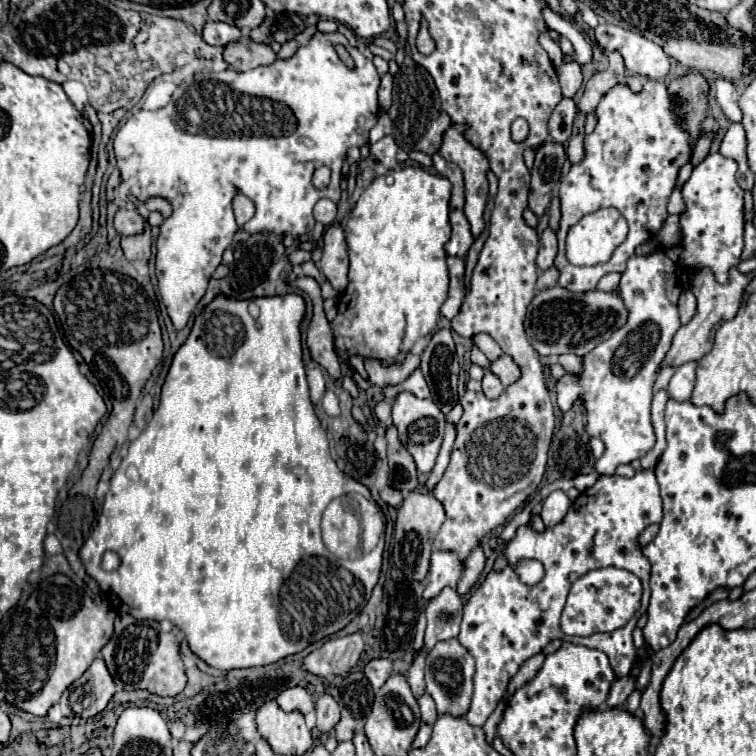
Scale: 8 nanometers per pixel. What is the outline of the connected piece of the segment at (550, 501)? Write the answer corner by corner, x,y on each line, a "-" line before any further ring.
552,491
546,497
546,501
542,505
542,513
540,513
544,525
546,527
552,527
552,525
560,523
566,517
570,505
572,505
572,501
568,499
568,495
564,491

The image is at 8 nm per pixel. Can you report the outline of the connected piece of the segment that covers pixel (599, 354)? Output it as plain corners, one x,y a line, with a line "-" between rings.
708,153
692,169
690,179
682,187
686,211
680,213
680,243
656,249
652,255
628,259
618,289
620,299
630,311
626,325
582,357
582,373
566,373
558,379
558,407
568,411
580,399
586,407
588,435
602,439
606,445
604,455
596,461
600,475
612,475
620,463
640,459
654,445
650,423
652,383
680,327
676,303
680,293
688,289
692,273
710,267
718,283
728,283
730,267
740,263
744,249
744,191
736,181
736,169
736,161
720,153

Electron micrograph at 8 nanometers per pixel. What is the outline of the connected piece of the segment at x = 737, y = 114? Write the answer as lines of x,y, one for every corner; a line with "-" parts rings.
716,77
714,79
714,91
716,91
716,101
720,105
720,109
724,111
724,115
730,121
740,121
742,119
742,111
738,107
738,91
736,85
728,79

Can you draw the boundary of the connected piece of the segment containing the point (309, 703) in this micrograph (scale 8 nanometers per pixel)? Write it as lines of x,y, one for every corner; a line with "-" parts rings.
288,687
278,697
276,703
284,711
302,711
304,715
314,709
314,699
304,687

